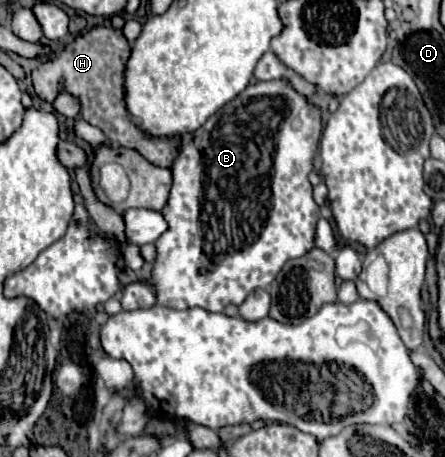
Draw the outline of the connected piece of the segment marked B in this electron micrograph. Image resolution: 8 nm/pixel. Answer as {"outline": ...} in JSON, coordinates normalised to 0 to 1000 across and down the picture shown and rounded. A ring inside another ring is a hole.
{"outline":[[[627,175],[560,184],[434,293],[434,306],[407,324],[384,359],[389,411],[366,455],[380,503],[348,530],[357,560],[344,582],[344,630],[362,670],[452,670],[474,683],[501,683],[510,665],[537,670],[564,635],[600,630],[645,569],[672,565],[703,543],[717,451],[703,438],[690,381],[703,372],[721,284],[717,241],[694,236],[676,206],[654,197],[640,175]],[[578,354],[609,354],[609,372],[600,372],[604,359],[578,368]]]}

